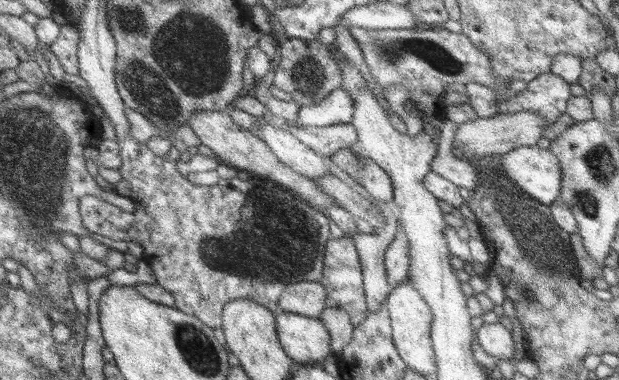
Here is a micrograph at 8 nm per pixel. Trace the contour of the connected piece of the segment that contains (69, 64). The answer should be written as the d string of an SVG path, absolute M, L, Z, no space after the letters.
M68 23L61 27L58 39L47 47L47 50L58 59L64 73L80 76L78 57L80 39L78 27Z

